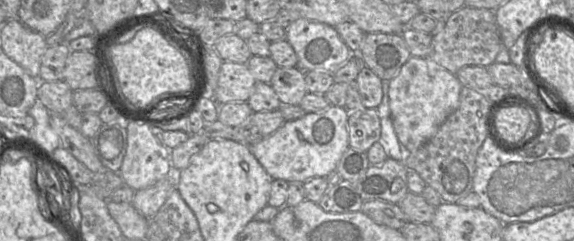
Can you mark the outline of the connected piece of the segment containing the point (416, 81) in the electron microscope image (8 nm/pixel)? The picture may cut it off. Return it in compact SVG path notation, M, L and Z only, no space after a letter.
M411 56L389 80L391 121L405 152L416 151L428 142L460 105L463 85L455 74L433 65L425 57Z

